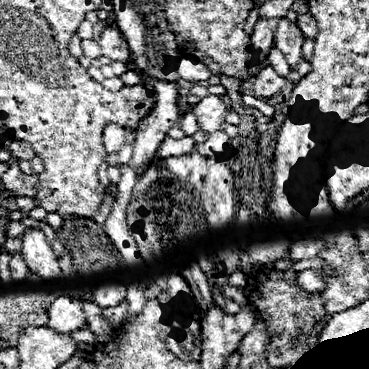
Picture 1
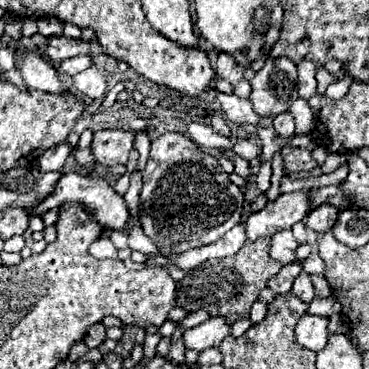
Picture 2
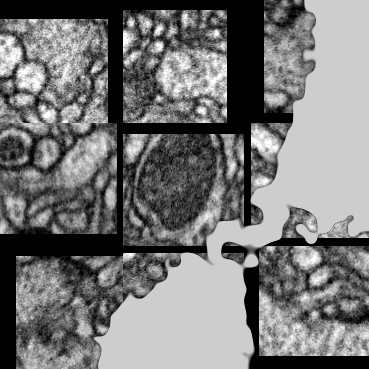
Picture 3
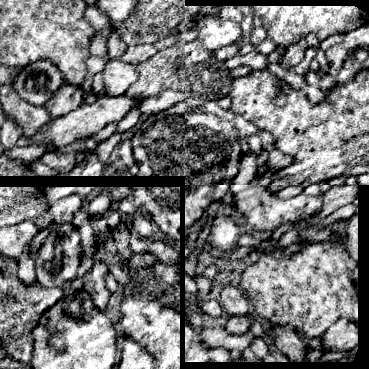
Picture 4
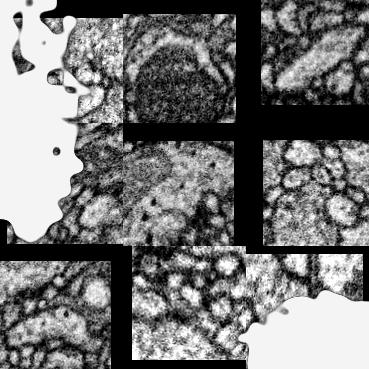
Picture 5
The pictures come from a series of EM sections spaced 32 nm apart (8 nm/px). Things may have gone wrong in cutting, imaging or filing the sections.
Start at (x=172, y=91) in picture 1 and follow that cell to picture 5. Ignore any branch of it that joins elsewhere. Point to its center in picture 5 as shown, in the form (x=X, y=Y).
(x=61, y=322)

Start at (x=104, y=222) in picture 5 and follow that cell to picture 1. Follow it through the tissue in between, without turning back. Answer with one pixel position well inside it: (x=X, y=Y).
(x=37, y=254)

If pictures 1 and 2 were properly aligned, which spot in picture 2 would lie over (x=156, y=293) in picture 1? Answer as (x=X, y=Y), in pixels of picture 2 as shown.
(x=316, y=243)

